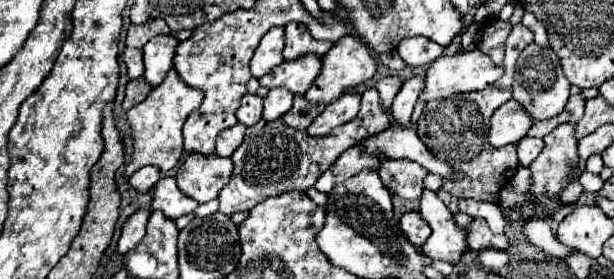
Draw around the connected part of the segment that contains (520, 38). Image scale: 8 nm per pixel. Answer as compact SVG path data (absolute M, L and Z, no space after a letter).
M523 24L513 26L509 38L507 38L507 50L505 50L505 74L491 86L487 86L481 92L467 92L467 94L455 94L441 100L431 100L425 104L425 110L419 118L417 134L423 140L423 144L443 162L453 166L453 170L463 172L467 178L463 180L445 180L443 188L445 192L451 192L457 198L475 198L475 200L491 200L495 194L515 176L519 162L517 162L517 150L515 146L505 148L491 148L487 142L489 134L489 118L491 114L505 104L511 98L511 84L515 74L515 62L517 56L533 42L531 30L527 30Z

